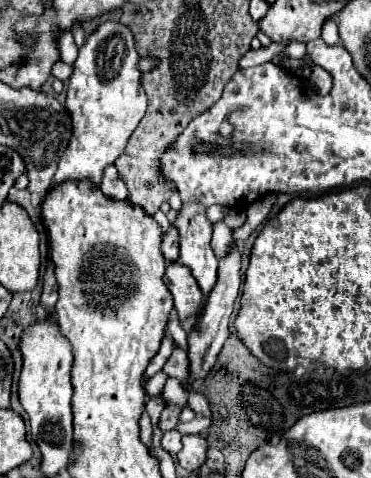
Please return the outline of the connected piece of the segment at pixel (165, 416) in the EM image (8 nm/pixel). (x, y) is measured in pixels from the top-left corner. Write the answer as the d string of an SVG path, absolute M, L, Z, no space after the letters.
M166 405L166 409L162 411L162 417L160 417L160 429L162 429L162 431L174 429L176 423L178 423L178 415L180 415L180 409L178 409L178 407Z

